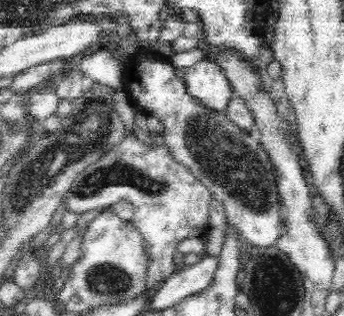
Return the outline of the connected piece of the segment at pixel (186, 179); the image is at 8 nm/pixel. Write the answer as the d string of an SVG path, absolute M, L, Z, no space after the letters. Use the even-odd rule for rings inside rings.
M127 134L117 148L103 154L103 158L87 166L73 182L73 188L63 196L63 212L81 216L93 210L113 208L121 200L135 206L135 226L147 250L147 292L149 298L175 276L175 254L179 244L187 238L203 238L209 232L211 192L191 174L191 170L173 160L167 146L145 146L135 136Z

